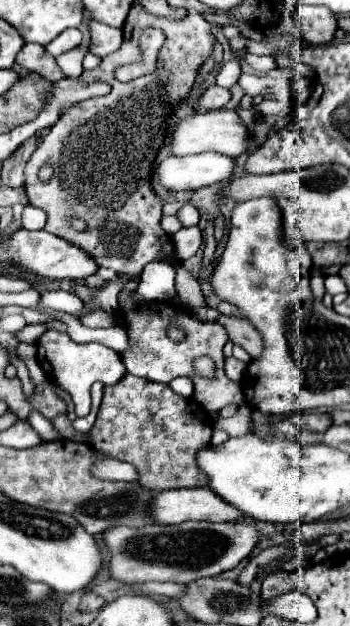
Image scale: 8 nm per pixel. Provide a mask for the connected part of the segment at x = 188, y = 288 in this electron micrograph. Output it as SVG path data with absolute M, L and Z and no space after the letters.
M177 262L177 278L175 278L175 288L177 288L177 296L183 304L187 304L189 308L201 308L207 306L203 292L201 292L201 284L195 276L191 276L189 270L183 268L183 264Z

